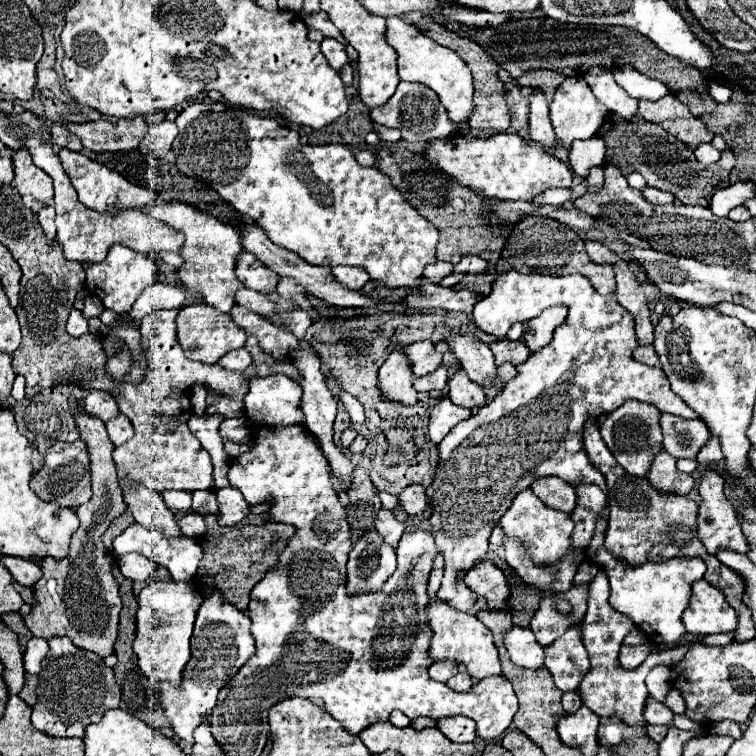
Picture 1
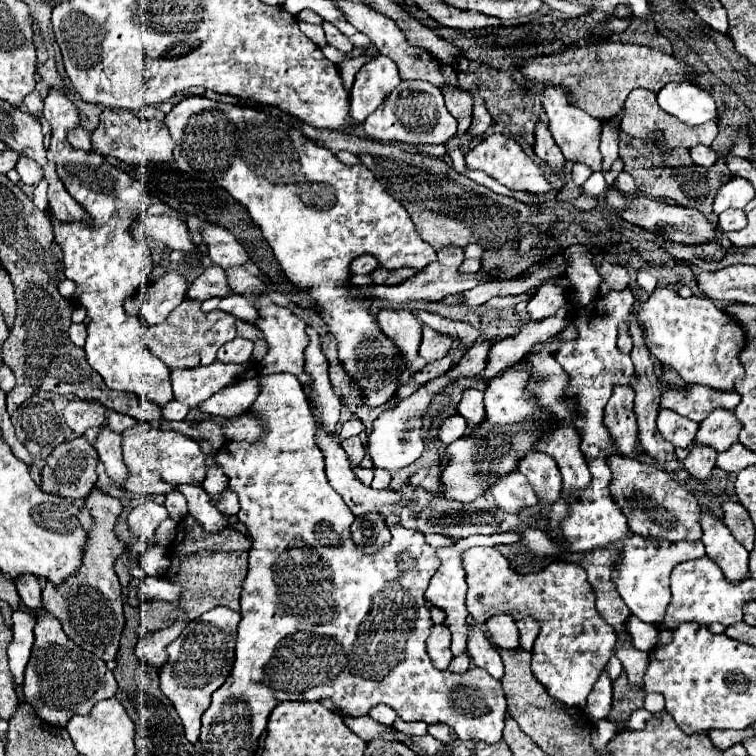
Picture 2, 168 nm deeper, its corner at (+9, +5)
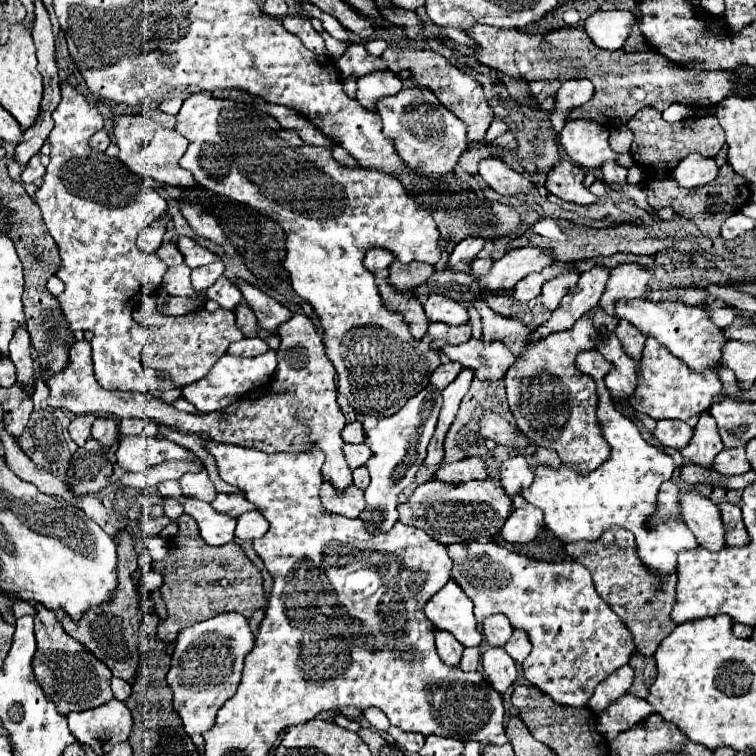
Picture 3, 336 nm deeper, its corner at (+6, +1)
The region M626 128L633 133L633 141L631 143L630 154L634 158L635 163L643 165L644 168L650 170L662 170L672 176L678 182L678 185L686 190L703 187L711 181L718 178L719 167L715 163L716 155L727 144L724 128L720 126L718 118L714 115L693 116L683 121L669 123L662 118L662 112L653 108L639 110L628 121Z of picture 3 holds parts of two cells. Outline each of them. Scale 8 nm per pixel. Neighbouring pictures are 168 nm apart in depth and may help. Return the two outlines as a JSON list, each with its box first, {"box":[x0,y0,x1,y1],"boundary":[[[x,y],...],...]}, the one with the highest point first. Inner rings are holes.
[{"box":[626,108,727,175],"boundary":[[[653,108],[639,110],[628,121],[626,128],[633,133],[630,154],[635,163],[650,170],[662,170],[668,175],[681,159],[692,153],[715,159],[720,149],[727,144],[724,128],[714,115],[693,116],[683,121],[669,123],[662,118],[662,112]]]},{"box":[670,153,719,190],"boundary":[[[692,153],[681,159],[670,176],[678,182],[678,185],[686,190],[703,187],[718,178],[719,167],[715,159],[703,157],[698,153]]]}]

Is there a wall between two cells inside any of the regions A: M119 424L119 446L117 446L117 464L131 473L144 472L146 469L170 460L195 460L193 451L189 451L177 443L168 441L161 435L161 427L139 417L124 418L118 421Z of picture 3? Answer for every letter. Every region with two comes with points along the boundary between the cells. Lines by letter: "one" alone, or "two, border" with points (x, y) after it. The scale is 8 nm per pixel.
A: two, border (160, 435), (155, 437), (134, 435), (120, 437)

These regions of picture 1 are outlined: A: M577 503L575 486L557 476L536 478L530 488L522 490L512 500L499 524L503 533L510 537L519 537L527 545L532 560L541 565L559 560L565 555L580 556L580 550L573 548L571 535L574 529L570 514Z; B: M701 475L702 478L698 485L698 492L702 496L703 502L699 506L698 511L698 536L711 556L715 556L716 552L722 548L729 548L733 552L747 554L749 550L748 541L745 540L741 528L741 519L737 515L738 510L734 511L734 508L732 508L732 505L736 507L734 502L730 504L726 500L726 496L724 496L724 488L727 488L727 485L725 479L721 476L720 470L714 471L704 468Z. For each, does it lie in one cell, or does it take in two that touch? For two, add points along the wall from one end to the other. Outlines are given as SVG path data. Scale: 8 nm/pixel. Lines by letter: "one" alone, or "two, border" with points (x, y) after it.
A: two, border (529, 488), (549, 507), (560, 509), (569, 515)
B: one

